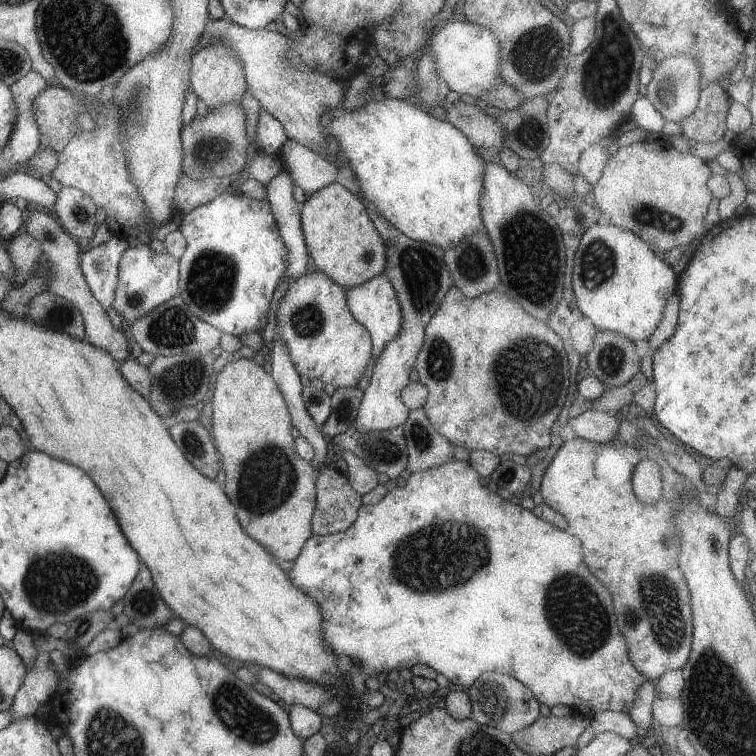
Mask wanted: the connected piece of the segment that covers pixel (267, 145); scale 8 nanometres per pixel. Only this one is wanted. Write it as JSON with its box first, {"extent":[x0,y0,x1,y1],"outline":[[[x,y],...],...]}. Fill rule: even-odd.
{"extent":[255,109,286,155],"outline":[[[260,109],[256,123],[255,142],[259,154],[280,155],[280,146],[285,142],[286,132],[281,123],[267,111]]]}

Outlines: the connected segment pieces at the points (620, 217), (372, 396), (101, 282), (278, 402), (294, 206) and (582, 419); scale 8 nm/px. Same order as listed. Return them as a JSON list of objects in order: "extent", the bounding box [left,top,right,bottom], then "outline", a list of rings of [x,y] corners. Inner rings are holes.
[{"extent":[590,141,712,254],"outline":[[[664,141],[621,142],[615,156],[609,156],[602,175],[592,186],[590,200],[596,203],[600,212],[609,216],[612,225],[637,235],[659,254],[675,246],[688,246],[705,230],[703,217],[712,199],[706,185],[712,173],[706,163],[695,155],[675,150]]]},{"extent":[353,201,452,433],"outline":[[[365,201],[363,204],[375,230],[383,239],[386,256],[383,273],[387,275],[401,309],[399,332],[384,344],[376,358],[353,424],[358,433],[372,433],[395,428],[407,418],[409,410],[401,402],[400,392],[408,383],[409,372],[414,368],[415,357],[424,343],[425,325],[440,305],[443,296],[452,285],[452,280],[442,259],[444,250],[441,247],[407,238],[389,224],[371,203]]]},{"extent":[80,236,127,310],"outline":[[[112,236],[80,256],[80,269],[87,286],[105,310],[114,299],[119,257],[127,247],[123,236]]]},{"extent":[211,356,316,561],"outline":[[[234,356],[222,370],[216,373],[215,384],[213,386],[213,396],[211,396],[212,404],[212,416],[211,416],[211,434],[213,436],[213,444],[220,455],[220,464],[225,474],[225,484],[223,484],[223,492],[225,496],[229,498],[231,504],[235,504],[235,514],[239,518],[239,524],[241,528],[245,530],[247,536],[251,536],[255,542],[258,542],[272,557],[275,557],[278,561],[294,560],[294,558],[300,553],[303,543],[312,535],[310,520],[314,511],[316,501],[316,488],[314,485],[314,468],[302,458],[299,458],[297,451],[294,447],[294,439],[291,436],[291,421],[290,414],[287,410],[285,401],[283,400],[280,390],[277,388],[277,384],[271,378],[270,374],[267,374],[263,370],[262,366],[258,366],[254,361],[245,358],[238,358]]]},{"extent":[265,168,309,280],"outline":[[[281,168],[265,186],[265,200],[269,203],[279,236],[287,251],[283,279],[291,277],[291,280],[299,278],[305,272],[309,260],[300,225],[302,203],[296,202],[291,195],[291,186],[294,184],[290,174]]]},{"extent":[568,410,619,443],"outline":[[[588,410],[568,420],[575,437],[581,437],[596,443],[607,443],[613,440],[618,431],[619,420],[605,411]]]}]

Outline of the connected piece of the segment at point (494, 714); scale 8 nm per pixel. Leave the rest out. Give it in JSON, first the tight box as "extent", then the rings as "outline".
{"extent":[467,671,539,735],"outline":[[[495,671],[482,672],[467,690],[471,703],[470,717],[477,723],[495,727],[510,735],[530,725],[539,717],[539,703],[532,692],[511,675],[502,675]]]}

